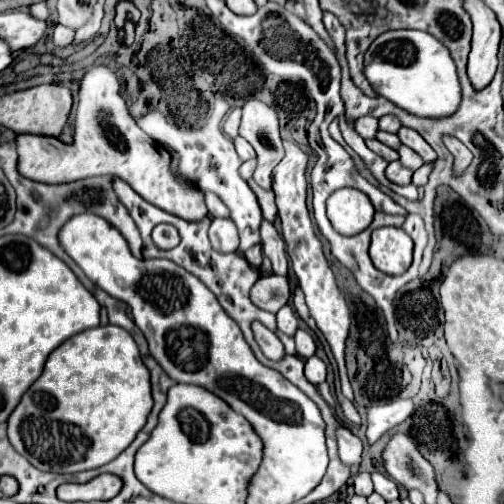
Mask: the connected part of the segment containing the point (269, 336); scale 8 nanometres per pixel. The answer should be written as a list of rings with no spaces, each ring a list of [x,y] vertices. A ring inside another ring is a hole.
[[[255,323],[253,325],[253,333],[255,333],[255,341],[259,343],[263,355],[271,361],[281,361],[285,357],[285,349],[283,349],[283,343],[279,341],[279,337],[269,331],[267,327],[263,327],[261,323]]]

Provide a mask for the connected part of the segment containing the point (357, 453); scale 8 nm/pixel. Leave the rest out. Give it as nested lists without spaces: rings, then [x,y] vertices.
[[[337,427],[335,437],[339,443],[339,457],[343,463],[357,467],[361,463],[361,439],[353,435],[347,427]]]

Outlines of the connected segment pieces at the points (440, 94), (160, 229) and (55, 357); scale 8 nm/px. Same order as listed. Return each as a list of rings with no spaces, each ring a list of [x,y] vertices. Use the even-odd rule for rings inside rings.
[[[401,29],[377,37],[365,57],[365,75],[377,95],[415,117],[443,119],[453,115],[461,103],[461,87],[449,49],[425,31]]]
[[[157,225],[153,229],[153,241],[159,249],[171,249],[175,245],[179,245],[179,233],[173,225]]]
[[[117,325],[93,327],[73,335],[49,355],[43,375],[29,387],[21,403],[11,413],[7,433],[15,451],[27,457],[27,461],[31,461],[37,469],[51,473],[77,473],[101,467],[127,449],[135,435],[143,429],[151,407],[149,369],[143,365],[139,347],[135,345],[131,333]]]

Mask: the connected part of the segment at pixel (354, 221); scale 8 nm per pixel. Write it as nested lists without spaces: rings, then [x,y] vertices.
[[[339,189],[327,199],[327,217],[341,235],[357,235],[373,221],[373,205],[359,189]]]

